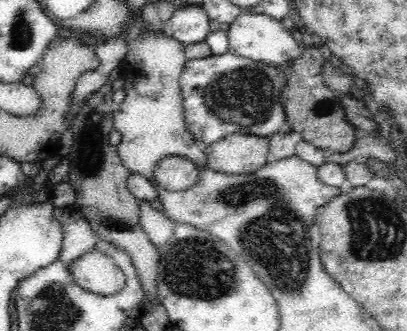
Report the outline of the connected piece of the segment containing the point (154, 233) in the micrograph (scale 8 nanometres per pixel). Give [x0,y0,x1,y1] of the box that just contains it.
[139,201,174,248]

